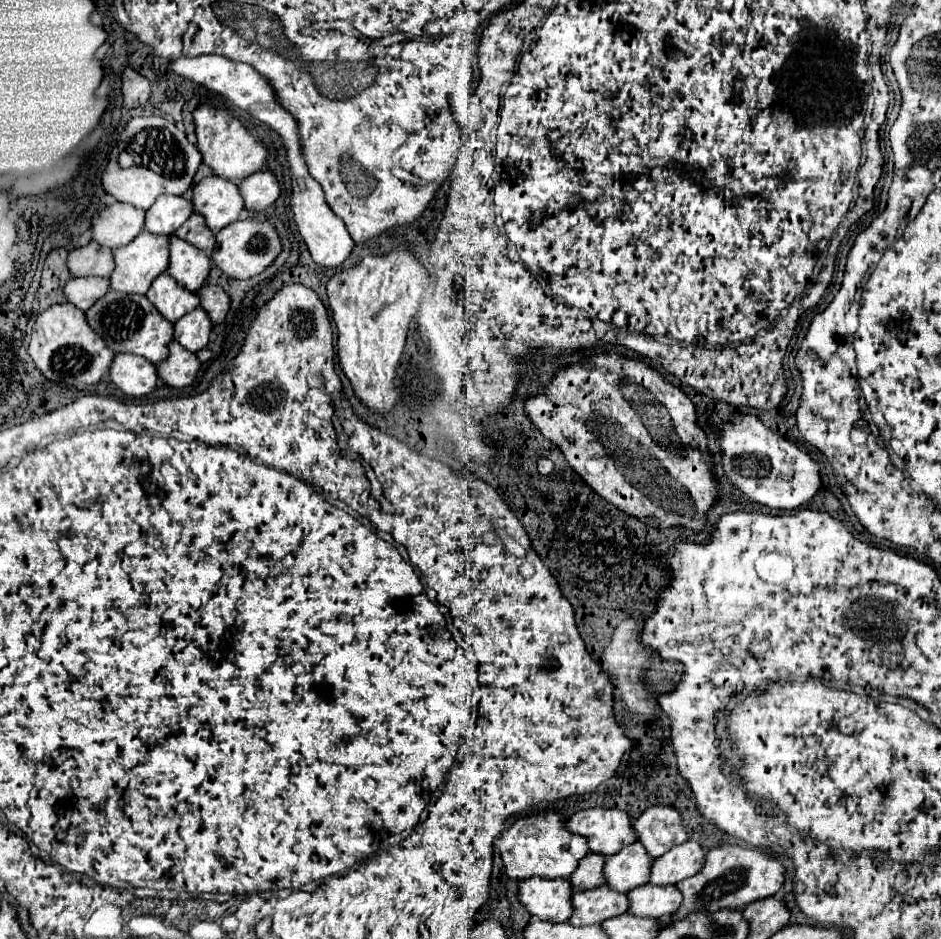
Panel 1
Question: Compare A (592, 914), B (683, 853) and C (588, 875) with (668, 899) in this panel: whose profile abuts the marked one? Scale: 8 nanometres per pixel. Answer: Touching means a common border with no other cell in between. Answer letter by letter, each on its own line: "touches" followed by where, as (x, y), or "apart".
A: touches (629, 902)
B: touches (661, 885)
C: apart

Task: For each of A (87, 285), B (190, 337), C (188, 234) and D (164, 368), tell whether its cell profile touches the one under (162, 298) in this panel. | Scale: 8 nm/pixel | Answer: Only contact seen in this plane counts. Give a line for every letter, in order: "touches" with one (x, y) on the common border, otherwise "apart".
A: apart
B: touches (186, 313)
C: apart
D: apart

